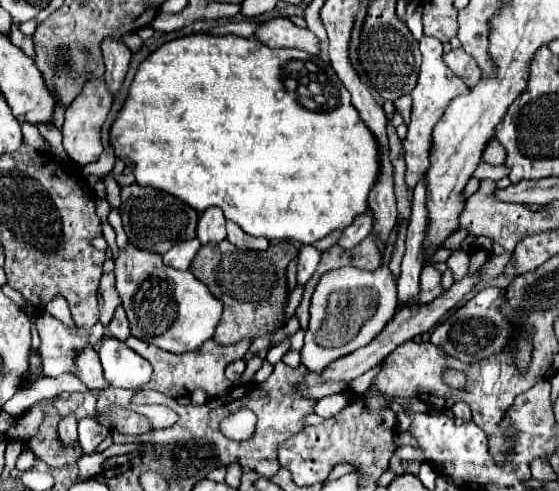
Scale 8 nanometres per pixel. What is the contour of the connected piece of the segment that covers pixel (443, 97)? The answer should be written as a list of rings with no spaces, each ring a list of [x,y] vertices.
[[[422,36],[420,38],[420,52],[422,52],[422,66],[420,66],[420,78],[416,88],[412,90],[412,120],[408,124],[408,134],[402,140],[404,146],[404,158],[406,158],[406,186],[412,190],[420,176],[430,168],[430,152],[432,152],[432,130],[438,124],[438,120],[444,116],[448,104],[468,92],[468,86],[454,74],[444,62],[442,44],[436,38]]]

